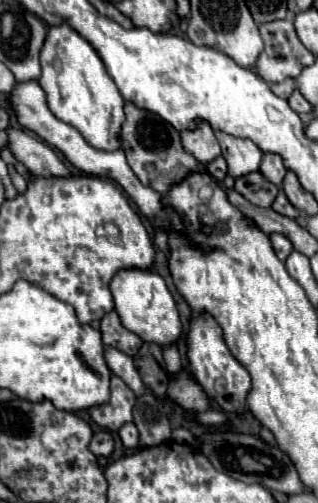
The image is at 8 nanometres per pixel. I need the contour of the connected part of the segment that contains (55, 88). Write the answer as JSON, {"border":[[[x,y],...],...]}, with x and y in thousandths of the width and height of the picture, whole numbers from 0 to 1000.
{"border":[[[211,46],[160,54],[129,97],[123,169],[148,189],[160,225],[211,249],[230,249],[261,276],[311,300],[381,296],[387,193],[299,97]]]}

